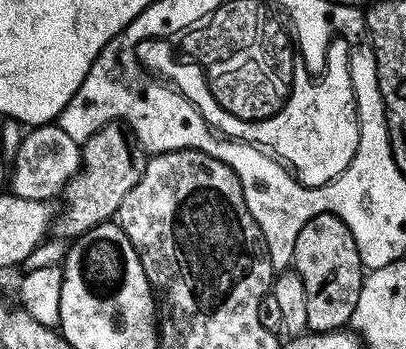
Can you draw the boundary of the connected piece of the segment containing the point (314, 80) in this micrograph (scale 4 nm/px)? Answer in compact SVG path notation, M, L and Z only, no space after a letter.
M347 38L332 40L327 63L319 77L313 77L302 65L293 66L292 89L288 98L269 119L243 119L241 123L232 123L227 113L208 115L205 121L221 136L253 144L271 153L290 168L297 183L304 187L321 187L337 182L354 159L359 143L359 117L350 77L349 48Z

